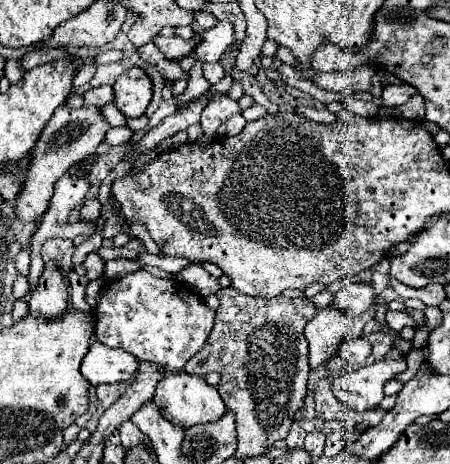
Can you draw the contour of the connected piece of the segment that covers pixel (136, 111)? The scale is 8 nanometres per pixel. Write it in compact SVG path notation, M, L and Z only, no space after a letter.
M140 67L124 71L114 83L116 107L126 113L126 117L144 115L152 99L152 79Z

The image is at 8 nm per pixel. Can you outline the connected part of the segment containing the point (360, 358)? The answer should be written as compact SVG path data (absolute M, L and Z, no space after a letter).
M354 337L354 339L346 339L340 345L338 355L346 357L346 361L350 365L364 365L366 357L372 353L372 343L364 337Z

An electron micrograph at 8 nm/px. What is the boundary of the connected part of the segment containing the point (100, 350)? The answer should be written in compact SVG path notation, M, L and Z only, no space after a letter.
M94 341L86 357L82 359L82 375L92 385L102 383L120 383L128 381L138 369L136 357L124 353L122 349L112 349Z

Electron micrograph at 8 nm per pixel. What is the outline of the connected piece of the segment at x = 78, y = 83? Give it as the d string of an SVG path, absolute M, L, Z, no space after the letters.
M90 63L90 65L84 65L80 71L78 71L78 77L74 79L74 91L86 83L90 83L90 79L94 77L96 73L96 63Z

